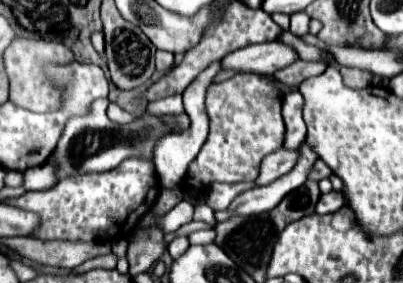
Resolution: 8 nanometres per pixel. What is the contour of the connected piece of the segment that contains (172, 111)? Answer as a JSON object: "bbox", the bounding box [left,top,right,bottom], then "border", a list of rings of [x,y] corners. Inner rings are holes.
{"bbox":[146,94,184,116],"border":[[[176,94],[176,96],[166,96],[162,100],[156,100],[156,102],[150,102],[146,106],[146,112],[150,116],[182,116],[184,114],[184,108],[182,108],[182,96]]]}

